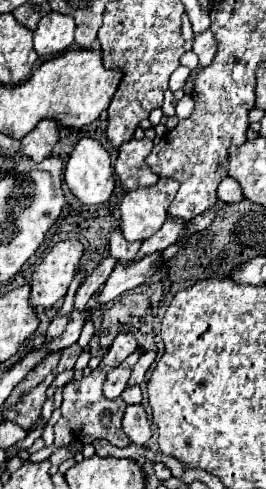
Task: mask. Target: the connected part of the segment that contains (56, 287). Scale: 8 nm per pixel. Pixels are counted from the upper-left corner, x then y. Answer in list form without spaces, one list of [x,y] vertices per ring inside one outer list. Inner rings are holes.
[[[78,240],[58,242],[32,274],[32,308],[50,308],[66,296],[66,290],[78,270],[82,244]]]

